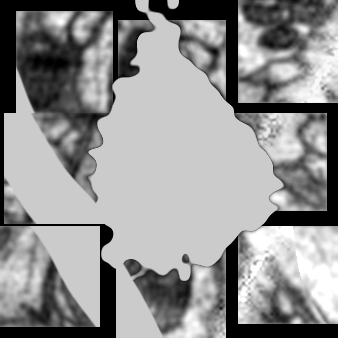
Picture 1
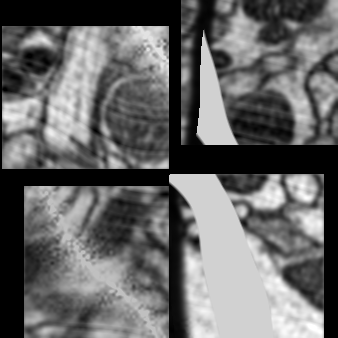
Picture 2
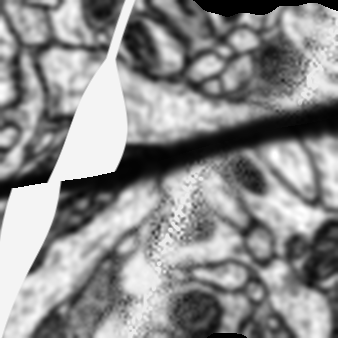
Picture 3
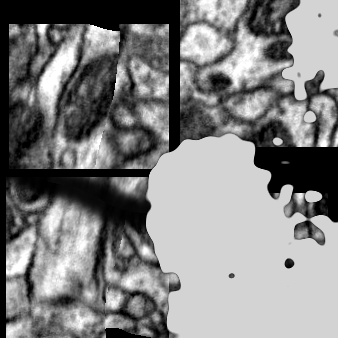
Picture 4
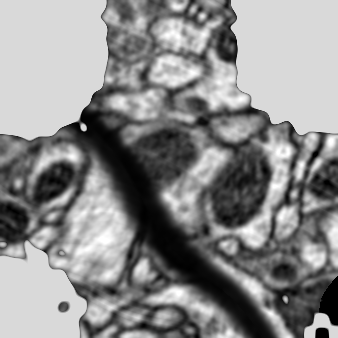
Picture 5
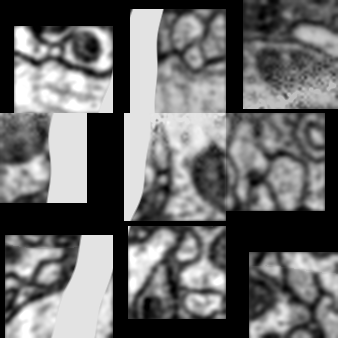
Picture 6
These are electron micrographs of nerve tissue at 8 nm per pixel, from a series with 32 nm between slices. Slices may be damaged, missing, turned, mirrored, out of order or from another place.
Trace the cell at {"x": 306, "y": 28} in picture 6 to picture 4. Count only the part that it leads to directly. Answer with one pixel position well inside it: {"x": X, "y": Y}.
{"x": 52, "y": 82}

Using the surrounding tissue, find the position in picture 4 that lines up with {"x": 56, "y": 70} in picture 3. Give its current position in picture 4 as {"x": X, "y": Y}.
{"x": 51, "y": 277}

